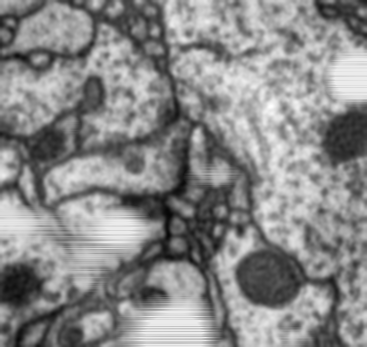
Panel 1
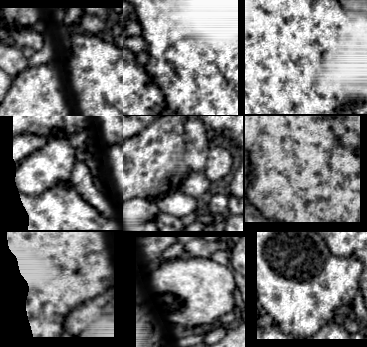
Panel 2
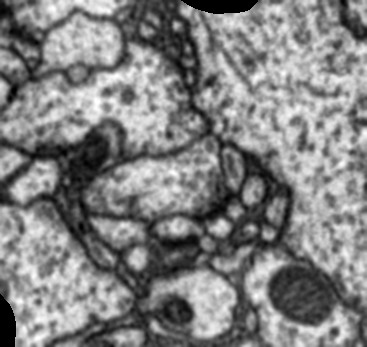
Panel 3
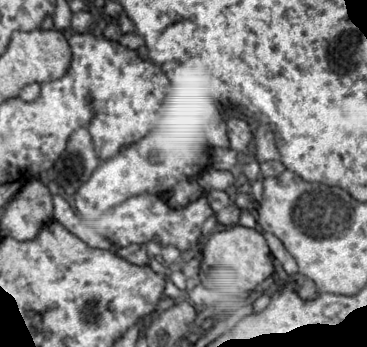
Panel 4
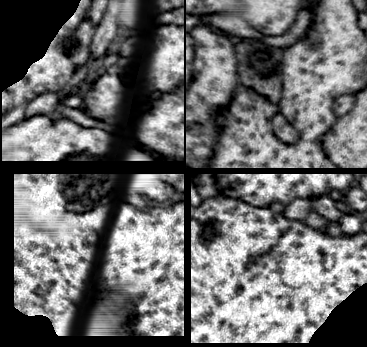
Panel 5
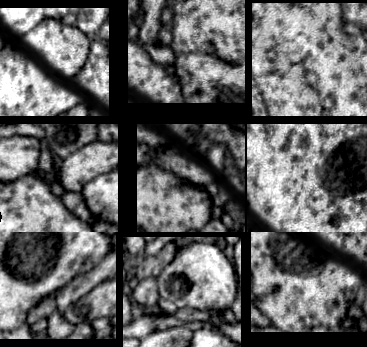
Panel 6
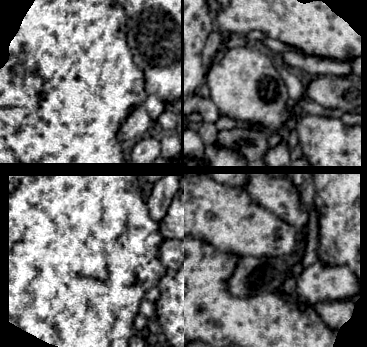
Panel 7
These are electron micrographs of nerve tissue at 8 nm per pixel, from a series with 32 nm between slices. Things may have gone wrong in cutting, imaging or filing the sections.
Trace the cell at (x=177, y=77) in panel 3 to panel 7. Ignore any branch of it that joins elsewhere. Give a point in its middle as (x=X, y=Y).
(x=186, y=297)

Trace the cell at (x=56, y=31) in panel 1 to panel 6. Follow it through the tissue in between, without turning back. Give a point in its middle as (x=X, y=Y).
(x=52, y=51)

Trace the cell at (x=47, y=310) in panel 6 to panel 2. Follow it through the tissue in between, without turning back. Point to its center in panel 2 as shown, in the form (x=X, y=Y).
(x=81, y=317)

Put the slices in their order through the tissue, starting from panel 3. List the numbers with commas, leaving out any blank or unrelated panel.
3, 7, 2, 4, 1, 5, 6

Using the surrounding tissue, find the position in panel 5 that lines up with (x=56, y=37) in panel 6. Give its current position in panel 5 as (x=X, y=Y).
(x=365, y=147)

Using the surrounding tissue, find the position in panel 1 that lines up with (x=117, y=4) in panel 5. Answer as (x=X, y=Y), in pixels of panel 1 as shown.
(x=102, y=345)

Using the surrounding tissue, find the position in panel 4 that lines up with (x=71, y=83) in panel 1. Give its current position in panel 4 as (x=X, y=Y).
(x=68, y=105)

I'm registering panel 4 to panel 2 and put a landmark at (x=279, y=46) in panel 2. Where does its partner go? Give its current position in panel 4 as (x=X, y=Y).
(x=260, y=6)

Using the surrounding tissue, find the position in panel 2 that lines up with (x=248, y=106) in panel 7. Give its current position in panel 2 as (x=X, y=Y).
(x=168, y=276)

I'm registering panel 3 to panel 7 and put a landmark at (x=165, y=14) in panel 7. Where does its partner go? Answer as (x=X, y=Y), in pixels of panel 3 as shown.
(x=306, y=320)

